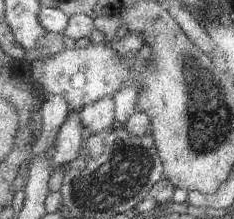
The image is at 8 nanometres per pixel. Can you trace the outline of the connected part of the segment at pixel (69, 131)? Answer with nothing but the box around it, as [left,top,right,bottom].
[53,112,86,167]

